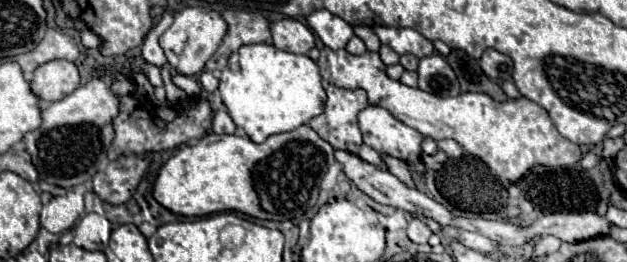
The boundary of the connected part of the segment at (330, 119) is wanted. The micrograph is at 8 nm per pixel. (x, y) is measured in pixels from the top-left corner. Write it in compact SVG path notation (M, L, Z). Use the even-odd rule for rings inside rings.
M329 84L325 110L323 114L315 116L309 126L335 150L357 154L359 146L363 144L361 130L357 126L357 114L367 106L367 92L361 88L347 90Z

